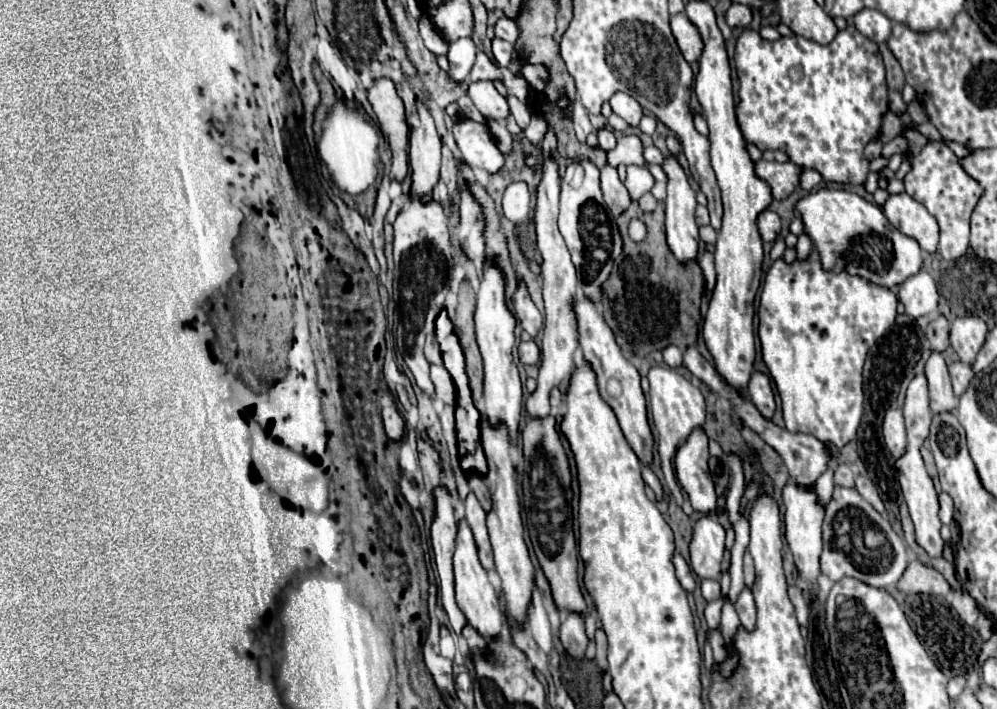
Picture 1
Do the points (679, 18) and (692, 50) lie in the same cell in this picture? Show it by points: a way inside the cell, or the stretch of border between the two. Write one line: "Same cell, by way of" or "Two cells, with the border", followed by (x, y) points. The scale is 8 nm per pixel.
Same cell, by way of (691, 34)

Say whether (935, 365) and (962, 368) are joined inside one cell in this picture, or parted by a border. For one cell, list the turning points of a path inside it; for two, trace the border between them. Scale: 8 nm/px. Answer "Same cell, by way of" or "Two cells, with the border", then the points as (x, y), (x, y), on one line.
Two cells, with the border (949, 363), (948, 369), (951, 377), (951, 382), (953, 385), (953, 392), (958, 399)

